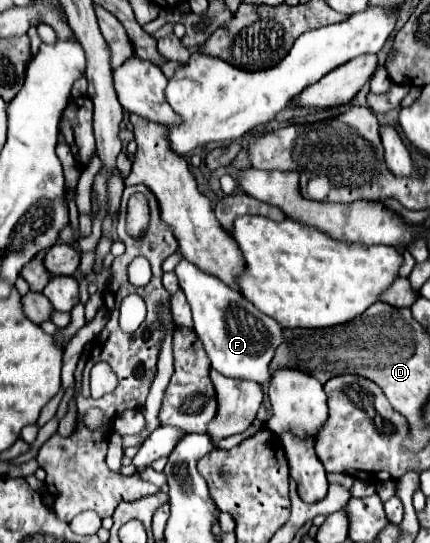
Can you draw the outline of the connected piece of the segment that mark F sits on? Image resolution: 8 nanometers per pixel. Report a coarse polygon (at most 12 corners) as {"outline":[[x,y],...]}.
{"outline":[[187,258],[175,274],[223,376],[271,380],[281,324]]}

